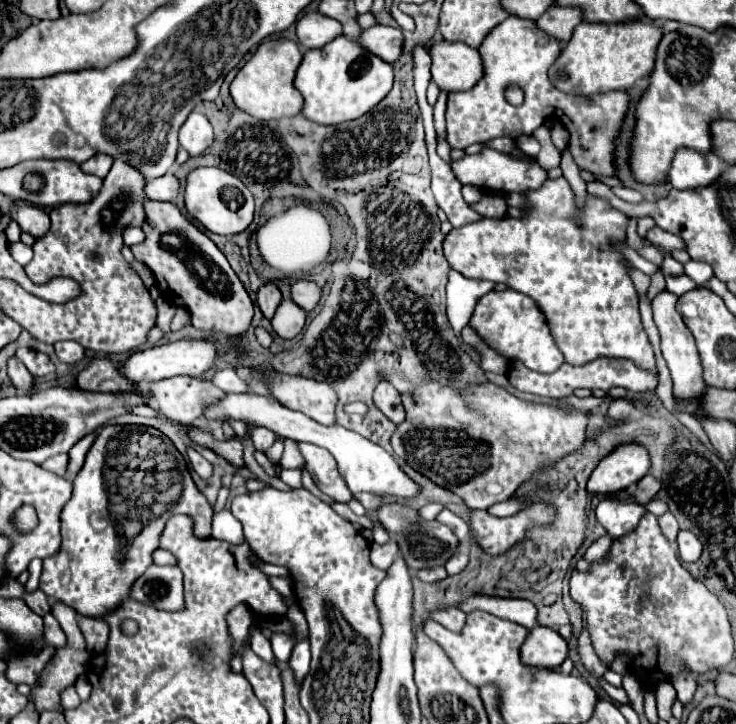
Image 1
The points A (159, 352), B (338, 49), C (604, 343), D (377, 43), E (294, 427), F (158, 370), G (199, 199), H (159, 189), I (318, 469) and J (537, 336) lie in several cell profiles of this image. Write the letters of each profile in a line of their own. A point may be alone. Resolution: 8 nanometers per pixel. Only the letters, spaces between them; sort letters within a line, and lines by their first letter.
A F
B
C
D
E
G
H
I
J

